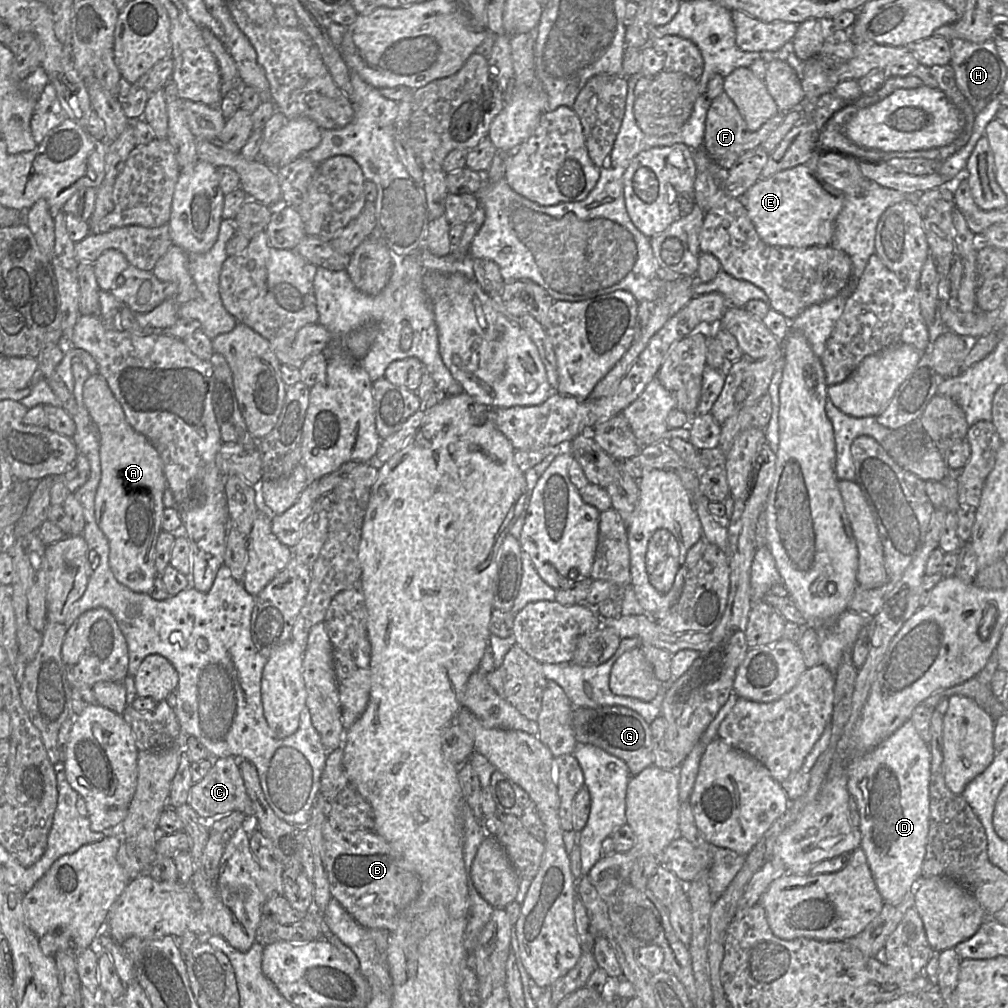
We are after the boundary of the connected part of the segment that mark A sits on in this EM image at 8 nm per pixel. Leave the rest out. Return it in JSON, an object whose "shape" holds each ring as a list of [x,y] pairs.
{"shape":[[[99,374],[88,377],[83,386],[83,402],[99,435],[101,478],[95,495],[95,519],[109,542],[109,566],[115,579],[130,590],[149,594],[157,577],[156,542],[162,531],[163,496],[167,489],[162,460],[151,442],[128,423],[121,405]]]}

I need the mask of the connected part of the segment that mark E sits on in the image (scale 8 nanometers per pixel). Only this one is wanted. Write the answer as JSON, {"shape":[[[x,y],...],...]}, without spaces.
{"shape":[[[805,163],[780,171],[768,179],[758,180],[742,197],[748,216],[761,240],[770,246],[807,248],[830,246],[834,234],[835,220],[840,213],[845,194],[819,180],[813,171],[813,163]]]}

